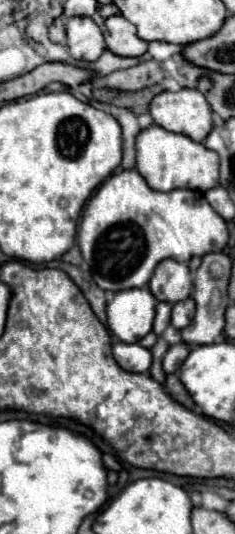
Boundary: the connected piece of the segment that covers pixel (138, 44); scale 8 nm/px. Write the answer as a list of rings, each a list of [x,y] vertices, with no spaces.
[[[111,16],[105,20],[107,48],[117,56],[143,56],[147,42],[137,36],[137,28],[123,16]]]

